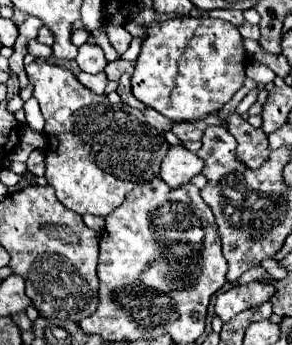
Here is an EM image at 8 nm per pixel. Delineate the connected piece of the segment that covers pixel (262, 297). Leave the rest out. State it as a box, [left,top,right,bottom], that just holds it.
[215,283,275,323]

